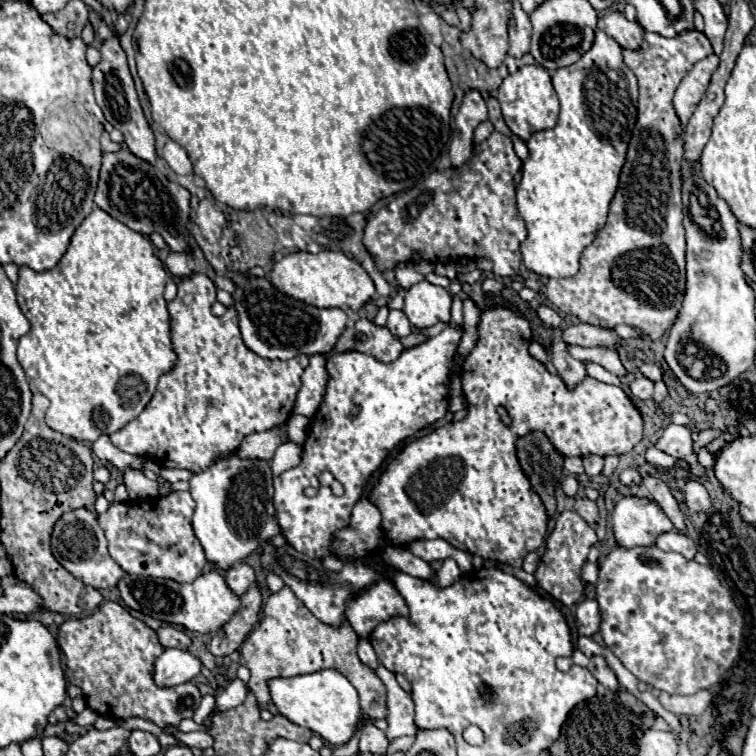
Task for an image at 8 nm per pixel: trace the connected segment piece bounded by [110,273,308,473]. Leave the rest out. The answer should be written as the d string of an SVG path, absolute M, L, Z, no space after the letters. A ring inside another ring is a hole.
M194 273L178 283L178 295L168 303L172 349L176 353L176 365L158 379L156 393L146 409L126 423L120 431L110 435L114 447L130 455L148 455L160 467L178 467L192 473L208 469L220 455L234 453L246 435L272 429L292 415L292 403L300 389L300 371L308 367L308 355L296 355L294 359L262 359L252 353L238 329L238 311L228 309L222 317L212 315L210 307L216 301L216 287L210 277Z

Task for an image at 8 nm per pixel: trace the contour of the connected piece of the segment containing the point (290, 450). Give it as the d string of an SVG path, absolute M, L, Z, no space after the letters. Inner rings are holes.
M284 441L276 451L274 451L274 457L270 459L272 463L272 473L274 475L280 475L282 471L286 469L292 469L300 463L300 455L302 455L302 447L294 441Z

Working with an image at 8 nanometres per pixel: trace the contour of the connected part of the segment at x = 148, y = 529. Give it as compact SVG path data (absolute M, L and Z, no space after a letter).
M174 491L166 497L140 503L110 505L98 523L108 539L112 559L132 575L172 579L178 583L190 583L206 565L204 549L192 531L192 497L188 491Z

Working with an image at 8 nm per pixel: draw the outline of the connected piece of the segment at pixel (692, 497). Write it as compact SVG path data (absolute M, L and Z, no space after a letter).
M686 481L682 493L684 493L684 505L692 513L706 513L712 505L710 495L700 481Z

